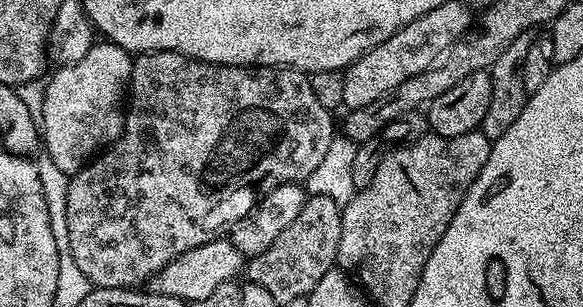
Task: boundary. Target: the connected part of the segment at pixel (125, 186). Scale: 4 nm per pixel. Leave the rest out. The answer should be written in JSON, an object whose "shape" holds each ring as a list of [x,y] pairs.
{"shape":[[[144,52],[134,57],[131,65],[131,83],[129,85],[129,103],[125,108],[125,119],[123,122],[123,133],[114,145],[108,147],[102,154],[96,155],[79,172],[74,173],[69,179],[69,194],[67,195],[67,221],[69,222],[69,246],[73,250],[73,258],[77,262],[77,266],[85,273],[85,278],[89,278],[91,285],[97,288],[130,288],[136,286],[148,279],[152,274],[157,273],[169,263],[173,258],[177,258],[185,250],[193,250],[193,246],[201,246],[205,242],[216,239],[218,228],[223,230],[230,229],[231,225],[236,224],[241,218],[245,218],[245,214],[249,214],[255,207],[260,196],[264,192],[273,190],[282,184],[297,184],[305,182],[309,178],[309,174],[313,174],[313,170],[317,170],[321,158],[325,158],[325,153],[329,151],[329,142],[337,134],[337,124],[331,121],[332,113],[325,107],[321,106],[321,102],[317,102],[317,97],[313,94],[313,86],[311,85],[311,77],[306,72],[299,72],[295,68],[255,68],[254,71],[250,67],[240,66],[238,64],[210,64],[204,60],[195,60],[191,56],[186,56],[180,52]]]}

